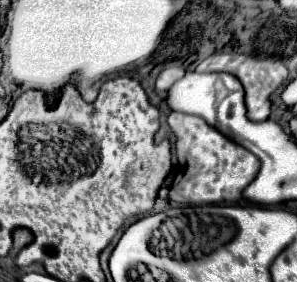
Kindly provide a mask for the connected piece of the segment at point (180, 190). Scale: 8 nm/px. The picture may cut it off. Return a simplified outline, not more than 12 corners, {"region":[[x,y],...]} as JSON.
{"region":[[172,111],[170,199],[236,203],[260,161],[198,115]]}

